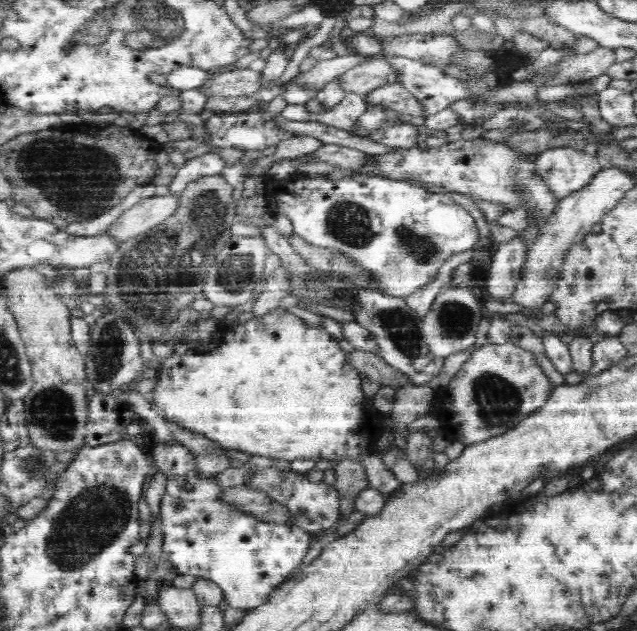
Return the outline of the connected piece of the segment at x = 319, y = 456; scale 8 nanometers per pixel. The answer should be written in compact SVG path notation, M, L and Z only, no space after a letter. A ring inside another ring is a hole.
M281 307L272 308L268 314L265 314L259 319L250 319L249 321L230 328L229 326L220 326L218 330L213 333L213 344L204 346L199 344L198 350L190 349L185 355L172 355L165 361L163 366L158 369L156 379L157 387L153 390L151 399L154 408L165 412L165 416L170 420L175 420L182 426L188 426L202 432L206 438L216 442L220 446L228 449L239 449L242 452L247 452L250 455L259 454L260 456L271 457L272 459L284 459L292 461L295 459L311 459L318 460L333 460L336 463L344 459L355 460L360 463L366 471L366 476L369 486L374 490L382 493L388 499L393 499L393 496L401 495L405 491L406 483L401 482L396 478L392 472L392 466L389 466L388 461L384 460L383 455L378 455L377 443L378 438L383 434L387 428L388 415L376 409L376 421L368 421L366 412L372 406L372 398L366 396L362 391L362 384L360 383L362 376L357 370L356 365L352 363L352 356L344 352L338 344L338 340L329 334L324 328L310 327L296 314L289 313Z

